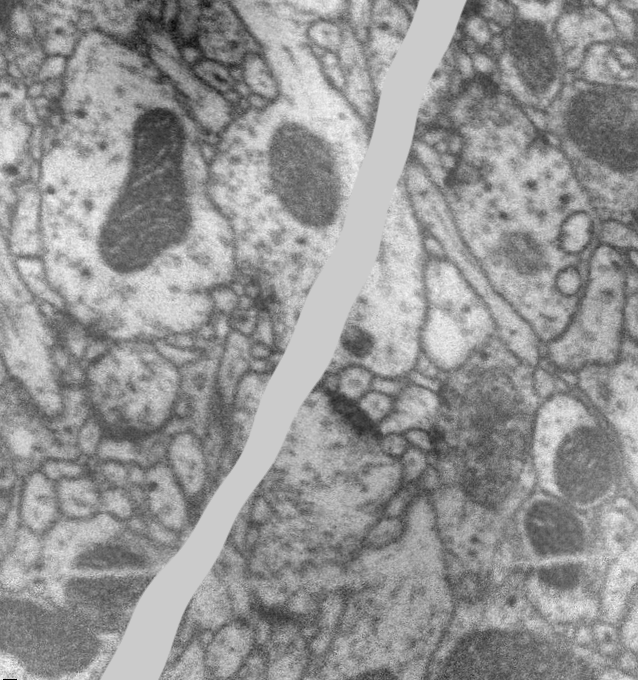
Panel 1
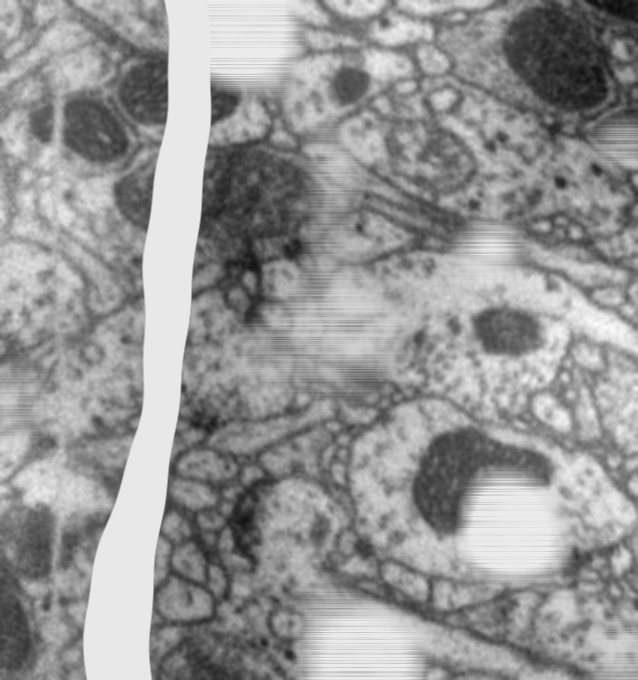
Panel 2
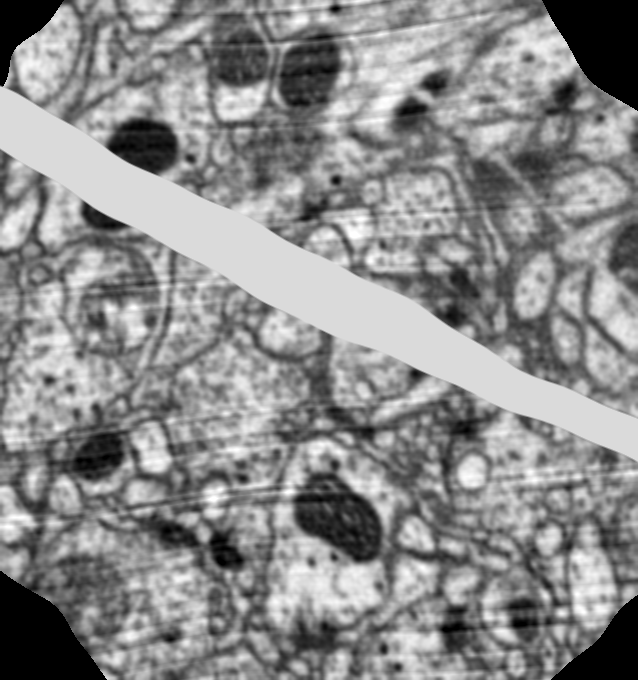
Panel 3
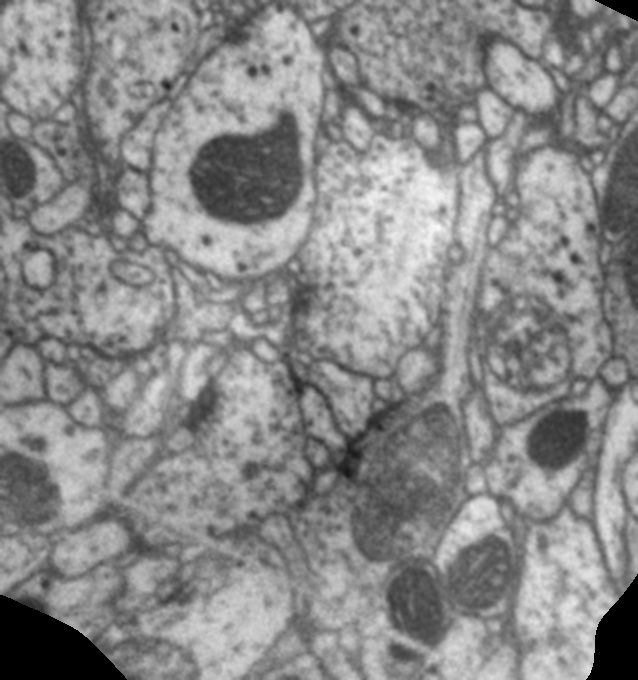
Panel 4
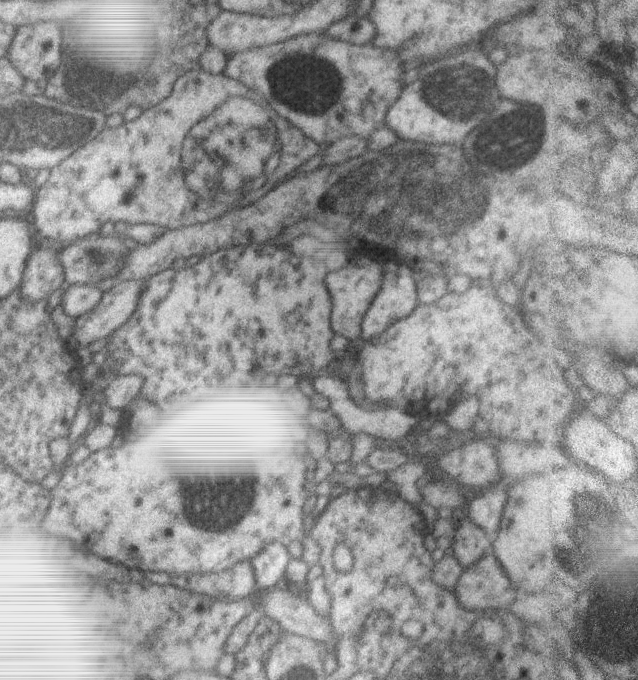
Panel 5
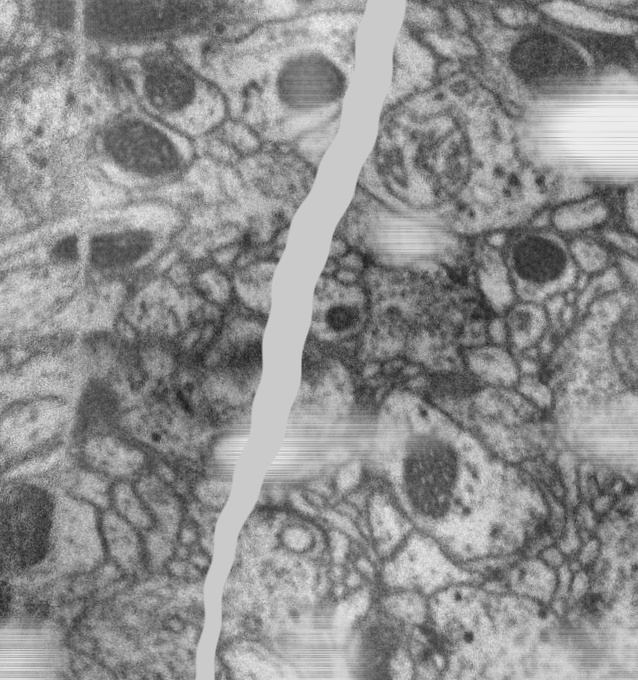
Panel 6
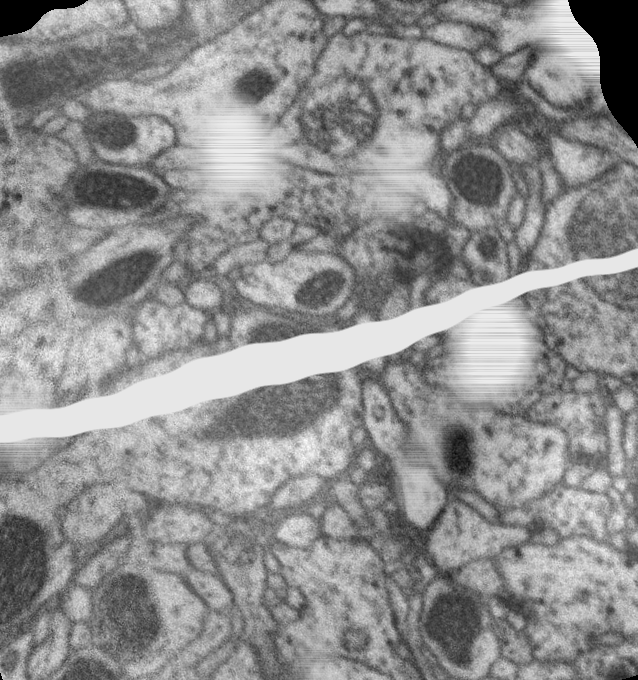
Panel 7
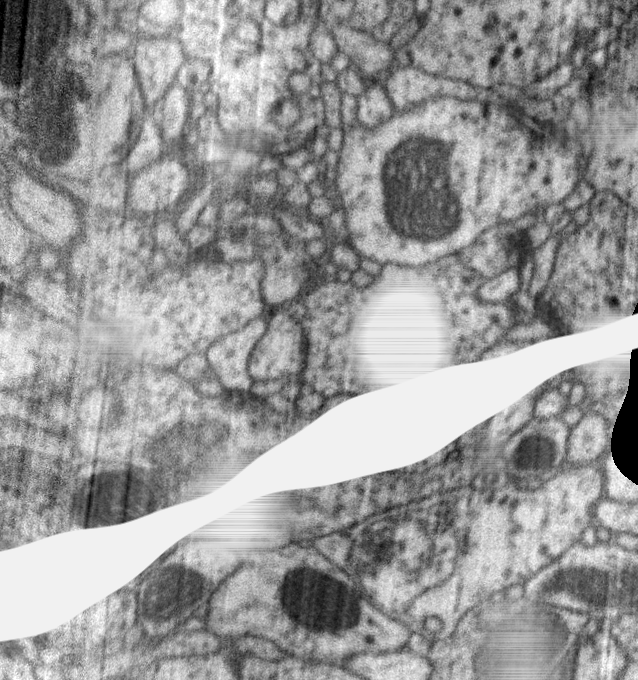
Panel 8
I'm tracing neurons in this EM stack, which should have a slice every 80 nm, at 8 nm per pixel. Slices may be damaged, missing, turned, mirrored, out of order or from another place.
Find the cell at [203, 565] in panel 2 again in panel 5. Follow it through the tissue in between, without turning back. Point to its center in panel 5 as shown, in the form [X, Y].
[470, 543]

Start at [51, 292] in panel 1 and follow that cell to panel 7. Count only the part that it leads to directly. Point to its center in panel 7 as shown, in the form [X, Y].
[423, 499]

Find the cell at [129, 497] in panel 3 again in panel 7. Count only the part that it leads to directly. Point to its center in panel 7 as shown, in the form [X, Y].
[485, 256]

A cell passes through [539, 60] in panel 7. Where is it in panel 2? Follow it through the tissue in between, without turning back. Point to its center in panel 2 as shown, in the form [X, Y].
[494, 337]

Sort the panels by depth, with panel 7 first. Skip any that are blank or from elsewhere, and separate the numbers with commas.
7, 6, 3, 8, 5, 4, 2, 1

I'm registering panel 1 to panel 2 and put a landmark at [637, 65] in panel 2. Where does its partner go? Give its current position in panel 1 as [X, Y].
[603, 51]

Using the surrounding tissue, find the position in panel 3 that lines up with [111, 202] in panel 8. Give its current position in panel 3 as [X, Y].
[556, 248]

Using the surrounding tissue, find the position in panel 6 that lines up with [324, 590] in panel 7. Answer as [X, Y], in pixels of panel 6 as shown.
[256, 566]

